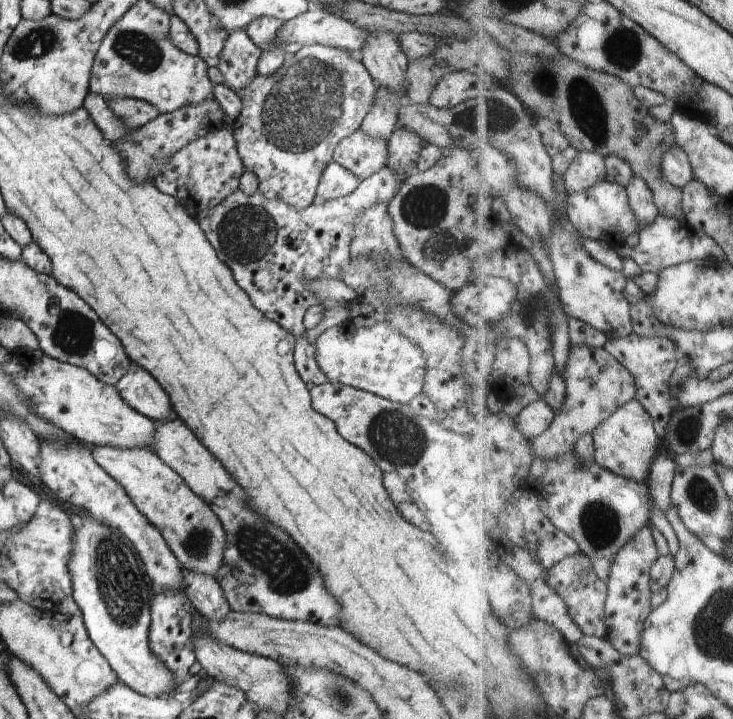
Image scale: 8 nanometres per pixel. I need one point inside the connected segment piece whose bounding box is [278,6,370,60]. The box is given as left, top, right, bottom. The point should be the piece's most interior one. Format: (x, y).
(315, 26)

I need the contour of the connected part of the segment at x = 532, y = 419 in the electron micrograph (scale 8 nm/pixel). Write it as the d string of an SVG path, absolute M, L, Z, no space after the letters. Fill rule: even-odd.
M543 398L528 406L517 417L517 422L522 432L530 439L535 440L555 424L557 417L558 411L547 402L546 398Z

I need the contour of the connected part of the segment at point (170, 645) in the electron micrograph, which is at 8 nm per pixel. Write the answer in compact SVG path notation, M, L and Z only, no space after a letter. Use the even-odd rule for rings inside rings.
M174 590L154 592L150 606L151 623L149 626L149 646L152 654L164 662L165 668L174 672L174 684L181 685L190 666L196 662L195 650L192 646L191 620L192 607L185 594Z

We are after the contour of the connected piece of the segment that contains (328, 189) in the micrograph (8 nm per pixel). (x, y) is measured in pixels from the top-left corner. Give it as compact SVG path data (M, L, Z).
M331 161L320 178L317 199L333 200L351 194L358 189L361 182L350 170Z

